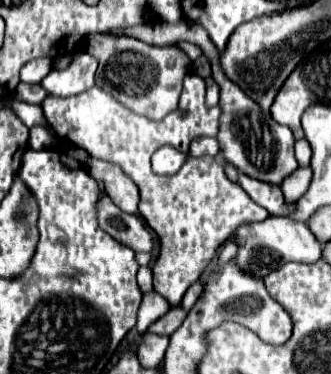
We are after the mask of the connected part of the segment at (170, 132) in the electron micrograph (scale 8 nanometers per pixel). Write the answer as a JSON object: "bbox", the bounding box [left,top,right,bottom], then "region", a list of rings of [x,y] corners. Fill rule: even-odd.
{"bbox":[41,73,270,305],"region":[[[195,73],[184,77],[184,89],[176,111],[160,121],[136,115],[100,87],[86,93],[62,98],[48,95],[41,104],[44,116],[58,137],[86,149],[90,157],[120,165],[140,189],[140,215],[160,237],[160,257],[156,259],[154,291],[178,305],[186,289],[202,277],[202,271],[214,257],[216,249],[240,225],[264,221],[270,213],[256,205],[238,183],[224,175],[222,165],[210,157],[186,157],[186,163],[176,175],[156,175],[150,167],[150,157],[162,145],[172,145],[184,155],[190,153],[190,143],[196,137],[216,137],[220,129],[220,107],[206,107],[206,83]]]}

